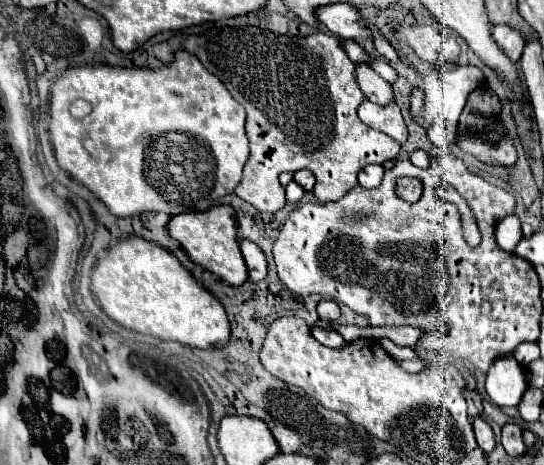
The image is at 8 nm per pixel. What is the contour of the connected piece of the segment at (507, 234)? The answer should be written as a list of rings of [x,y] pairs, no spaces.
[[[508,216],[500,220],[496,226],[498,246],[506,252],[514,252],[514,248],[518,246],[518,240],[522,240],[522,226],[520,226],[518,216]]]

